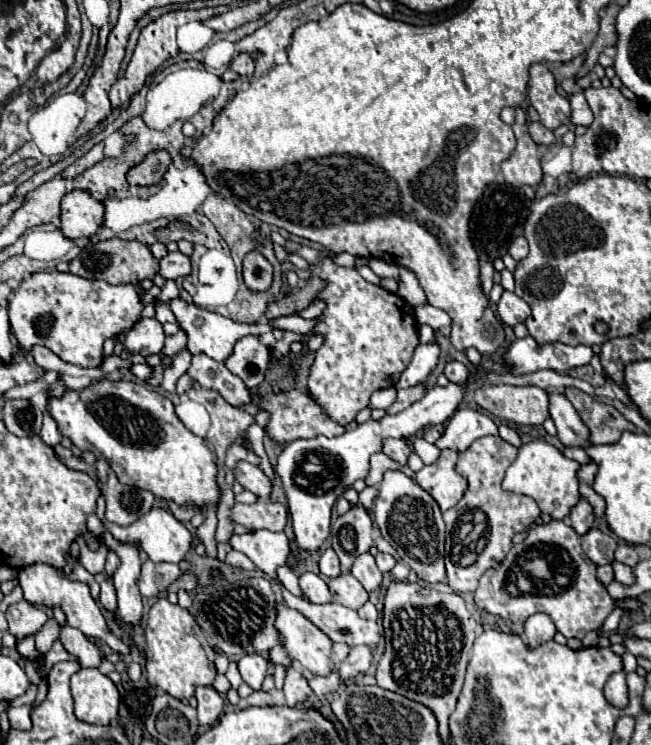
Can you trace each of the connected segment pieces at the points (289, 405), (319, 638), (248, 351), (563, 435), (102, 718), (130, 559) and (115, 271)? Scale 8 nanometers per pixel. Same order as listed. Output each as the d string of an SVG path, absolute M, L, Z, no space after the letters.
M297 390L287 392L287 394L271 394L263 400L263 408L271 412L269 418L269 436L275 438L277 442L293 442L295 438L311 438L317 434L325 434L325 436L339 436L345 432L345 426L333 422L325 410L321 410L321 406L313 404L313 400L307 398L307 394L301 394Z
M283 600L275 602L275 614L275 628L287 654L313 674L329 674L333 670L329 658L333 642L301 612L285 606Z
M257 336L241 338L233 354L225 360L229 372L237 374L249 388L257 388L263 382L269 364L269 350L257 340Z
M549 392L549 414L557 426L557 434L565 446L587 446L589 430L565 394Z
M81 668L71 676L75 716L89 724L111 724L117 718L119 690L97 668Z
M109 532L101 534L101 542L107 542L111 550L121 558L121 566L113 574L113 584L117 590L117 608L113 610L113 618L125 626L139 626L143 616L143 602L137 588L141 558L135 546L119 544Z
M109 238L101 240L97 244L87 244L79 256L75 256L69 262L69 272L77 274L81 278L89 280L105 280L109 284L129 284L129 282L141 282L145 278L153 278L159 270L159 260L151 254L149 246L141 242L125 242L121 238Z

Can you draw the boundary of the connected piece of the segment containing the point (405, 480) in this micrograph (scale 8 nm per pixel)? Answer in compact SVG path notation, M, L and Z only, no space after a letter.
M387 472L379 484L379 496L373 504L375 522L383 538L397 550L401 560L409 564L417 576L425 582L443 582L445 580L445 522L437 502L409 476L403 472Z

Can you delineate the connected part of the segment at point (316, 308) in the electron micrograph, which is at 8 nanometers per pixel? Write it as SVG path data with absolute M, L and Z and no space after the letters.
M317 298L317 300L313 300L305 310L301 310L299 314L301 314L303 318L315 318L315 316L319 316L323 310L325 310L325 302Z

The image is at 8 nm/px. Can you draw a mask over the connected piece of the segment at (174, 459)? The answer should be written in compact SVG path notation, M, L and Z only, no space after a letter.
M99 380L79 392L67 390L63 398L49 400L49 412L59 424L63 436L69 436L79 450L91 450L105 458L121 484L129 484L147 490L163 500L173 500L179 506L191 506L197 510L217 508L221 498L221 488L217 484L217 462L215 454L209 450L205 440L193 434L175 414L173 402L163 394L145 388L137 382L127 380Z

